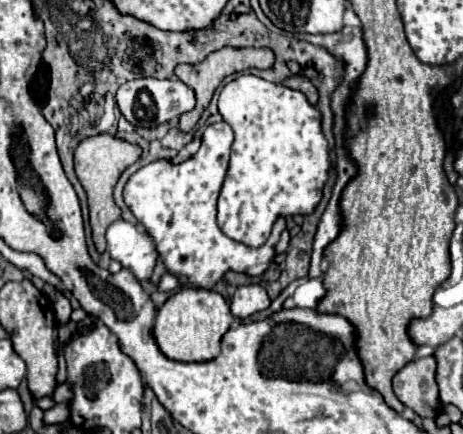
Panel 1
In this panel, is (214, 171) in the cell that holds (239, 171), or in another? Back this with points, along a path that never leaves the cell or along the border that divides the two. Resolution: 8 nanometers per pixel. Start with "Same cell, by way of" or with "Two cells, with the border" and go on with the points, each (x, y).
Two cells, with the border (223, 120), (234, 130), (234, 142), (232, 143), (226, 180), (217, 200), (218, 226)

